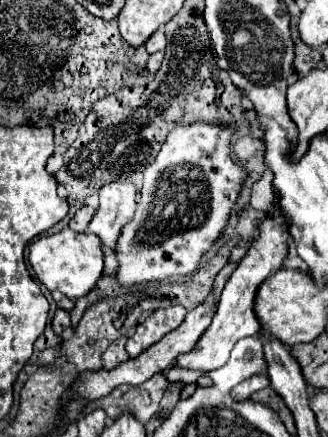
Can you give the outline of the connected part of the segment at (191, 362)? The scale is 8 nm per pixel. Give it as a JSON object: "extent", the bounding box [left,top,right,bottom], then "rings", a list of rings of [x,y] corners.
{"extent":[176,191,290,371],"rings":[[[274,191],[274,209],[262,217],[262,221],[258,225],[258,235],[254,235],[246,255],[242,257],[242,261],[234,269],[234,273],[230,275],[230,279],[222,291],[222,299],[220,299],[214,319],[212,319],[212,325],[200,337],[200,341],[196,343],[196,349],[192,349],[192,353],[184,353],[184,357],[180,357],[176,367],[202,369],[202,371],[218,369],[218,367],[226,365],[230,351],[238,339],[256,335],[260,331],[260,321],[254,313],[254,297],[256,297],[258,287],[264,283],[264,279],[268,275],[276,273],[278,269],[282,269],[282,263],[288,255],[288,237],[290,237],[288,219],[286,219],[284,211],[280,209],[278,193]]]}

